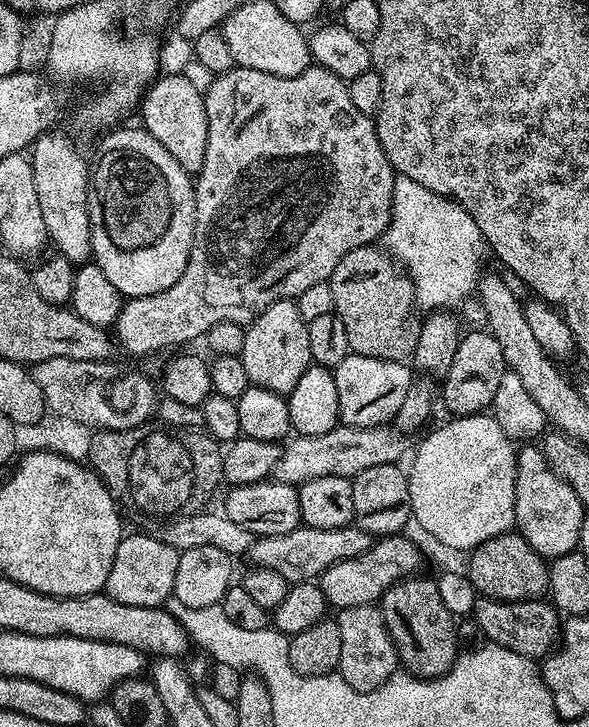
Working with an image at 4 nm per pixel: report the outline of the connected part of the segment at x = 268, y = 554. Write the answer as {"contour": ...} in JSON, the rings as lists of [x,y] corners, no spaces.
{"contour":[[[349,526],[338,530],[314,530],[298,527],[290,530],[290,534],[264,536],[257,539],[247,553],[247,559],[258,568],[278,570],[282,578],[290,582],[315,581],[326,569],[342,562],[346,558],[358,558],[358,554],[366,554],[374,543],[374,538],[366,530]]]}

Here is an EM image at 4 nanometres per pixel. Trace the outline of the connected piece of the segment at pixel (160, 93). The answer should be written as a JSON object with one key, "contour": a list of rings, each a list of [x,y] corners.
{"contour":[[[182,74],[176,76],[164,76],[152,81],[148,85],[139,105],[138,113],[142,119],[142,126],[170,154],[174,154],[174,162],[182,166],[190,174],[202,170],[202,162],[206,158],[206,106],[204,105],[204,93],[198,91]]]}

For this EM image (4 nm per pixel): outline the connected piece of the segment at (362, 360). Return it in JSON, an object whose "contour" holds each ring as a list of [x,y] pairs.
{"contour":[[[350,354],[338,362],[332,377],[334,386],[338,386],[340,424],[349,428],[379,428],[391,425],[398,410],[402,410],[402,401],[406,399],[406,390],[410,390],[414,372],[407,363],[398,360]]]}

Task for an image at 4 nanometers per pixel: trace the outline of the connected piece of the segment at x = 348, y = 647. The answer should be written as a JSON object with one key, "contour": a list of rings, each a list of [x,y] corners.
{"contour":[[[376,604],[350,606],[339,609],[334,619],[338,622],[338,634],[342,637],[342,658],[338,674],[354,690],[369,692],[378,690],[398,671],[398,653],[388,633],[384,614]]]}

